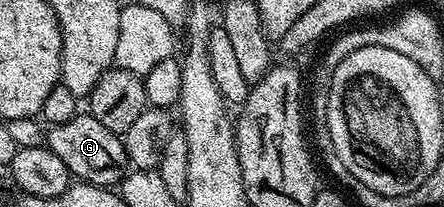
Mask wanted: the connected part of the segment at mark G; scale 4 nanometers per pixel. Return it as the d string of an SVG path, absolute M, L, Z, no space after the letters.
M79 113L68 121L53 124L45 132L44 143L60 157L60 161L64 161L64 165L68 165L71 176L83 183L110 189L121 184L128 174L123 136L112 133L112 129L100 125L100 121L88 113Z

